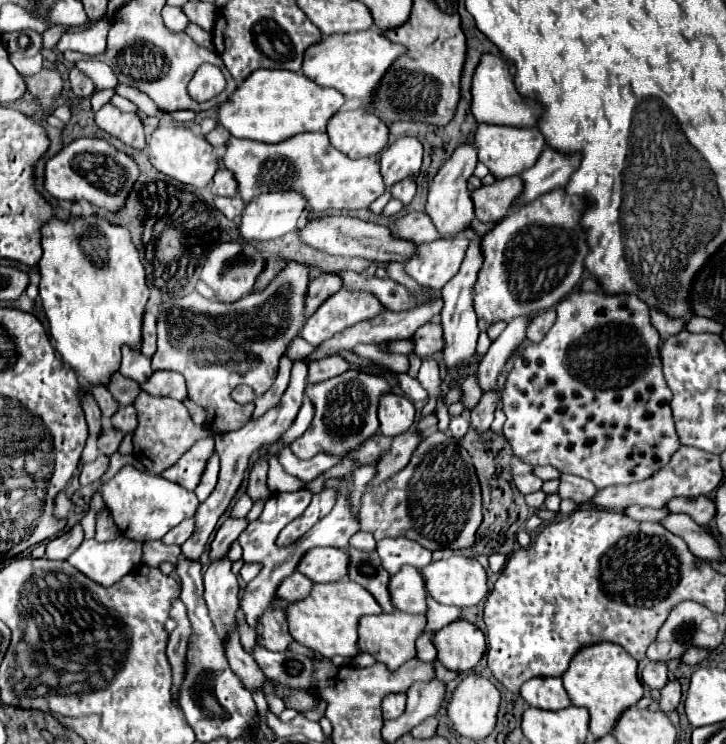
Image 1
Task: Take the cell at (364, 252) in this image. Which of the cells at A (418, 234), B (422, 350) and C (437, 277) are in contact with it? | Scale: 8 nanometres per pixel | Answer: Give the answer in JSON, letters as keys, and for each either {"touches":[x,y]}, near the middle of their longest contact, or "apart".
{"A":{"touches":[400,237]},"B":"apart","C":{"touches":[412,255]}}

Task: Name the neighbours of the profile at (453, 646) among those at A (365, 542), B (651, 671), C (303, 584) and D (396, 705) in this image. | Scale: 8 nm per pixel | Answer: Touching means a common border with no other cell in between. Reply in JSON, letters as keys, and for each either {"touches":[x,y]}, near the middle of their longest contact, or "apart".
{"A":"apart","B":"apart","C":"apart","D":"apart"}

